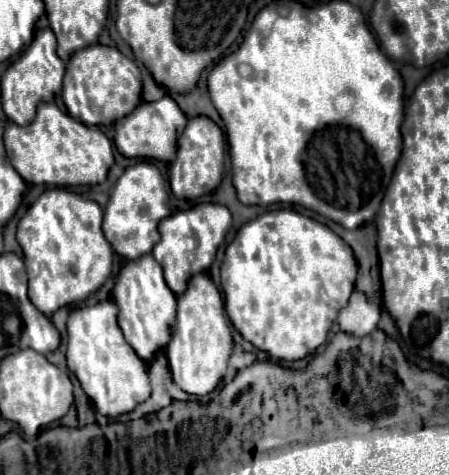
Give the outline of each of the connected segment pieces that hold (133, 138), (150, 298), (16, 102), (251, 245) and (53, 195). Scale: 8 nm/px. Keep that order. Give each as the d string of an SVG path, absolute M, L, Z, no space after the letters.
M164 97L154 103L140 103L128 117L122 117L116 121L114 129L114 143L116 149L124 157L148 157L148 159L158 159L158 161L174 161L176 159L176 137L178 129L176 125L186 125L186 115L180 111L176 101L172 97Z
M144 255L135 261L128 261L118 273L112 291L112 299L120 309L118 323L124 331L128 345L142 357L150 361L154 353L168 345L176 323L177 296L168 289L162 267L152 255Z
M40 29L32 45L2 75L2 107L6 117L18 125L28 125L36 115L38 103L48 103L62 91L62 79L64 63L56 55L56 37L52 29Z
M291 209L270 211L244 223L228 245L222 263L222 289L232 325L246 341L275 361L304 359L326 341L338 311L348 305L354 281L356 259L352 249L326 225Z
M46 189L38 201L26 211L26 215L18 223L16 239L23 251L24 265L28 273L28 297L40 309L44 315L52 315L60 307L82 303L90 293L94 293L98 287L110 276L114 251L104 241L102 233L102 209L98 203L84 199L84 197L66 189Z

